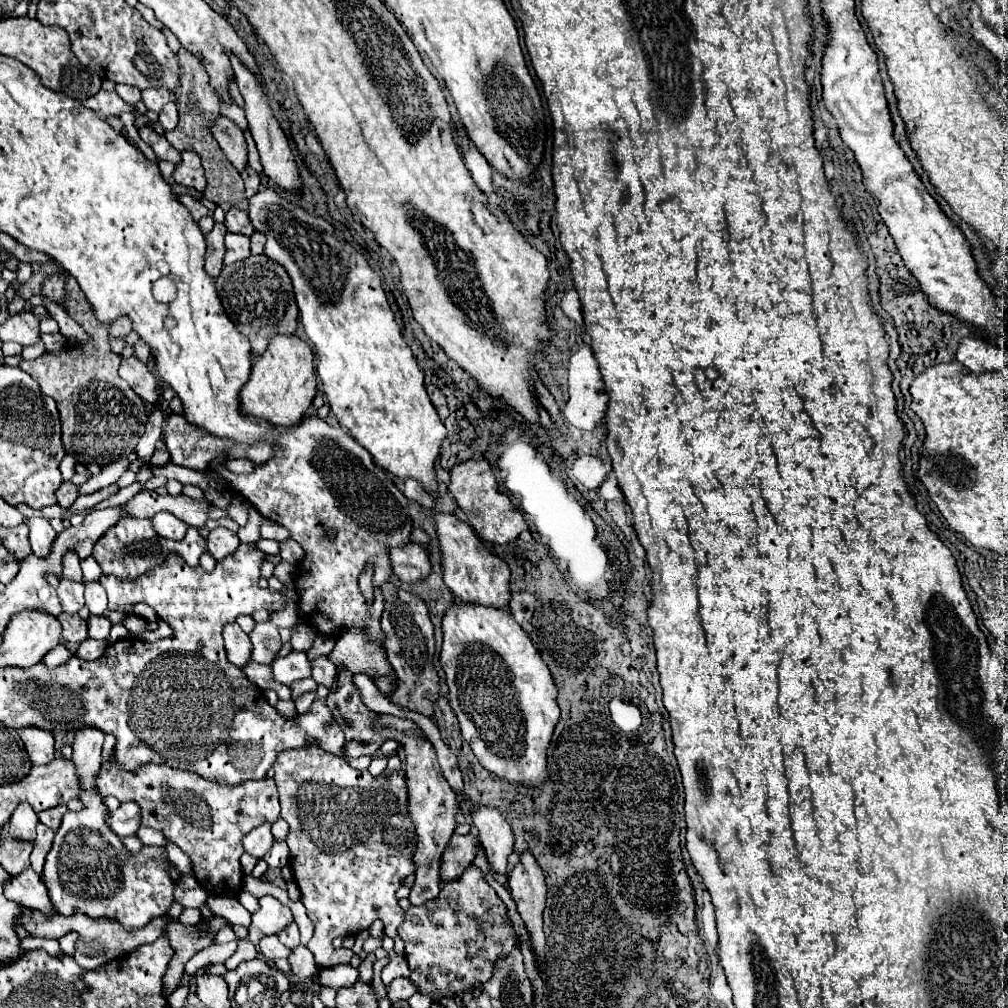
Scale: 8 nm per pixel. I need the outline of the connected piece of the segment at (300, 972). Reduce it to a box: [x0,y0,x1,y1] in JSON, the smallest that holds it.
[288,945,320,983]

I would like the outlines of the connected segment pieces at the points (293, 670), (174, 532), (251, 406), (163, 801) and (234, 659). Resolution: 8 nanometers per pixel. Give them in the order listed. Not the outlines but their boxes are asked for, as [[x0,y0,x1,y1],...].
[[272,651,310,685],[152,513,188,539],[240,335,316,427],[96,761,280,897],[224,622,252,668]]

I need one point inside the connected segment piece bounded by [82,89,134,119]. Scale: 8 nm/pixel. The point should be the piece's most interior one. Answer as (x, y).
(107, 105)

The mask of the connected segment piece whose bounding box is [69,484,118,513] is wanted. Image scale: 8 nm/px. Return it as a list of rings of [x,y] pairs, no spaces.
[[[111,484],[91,495],[79,496],[74,502],[74,504],[71,506],[69,511],[80,513],[85,509],[92,508],[97,503],[107,499],[116,492],[118,492],[116,484]]]

